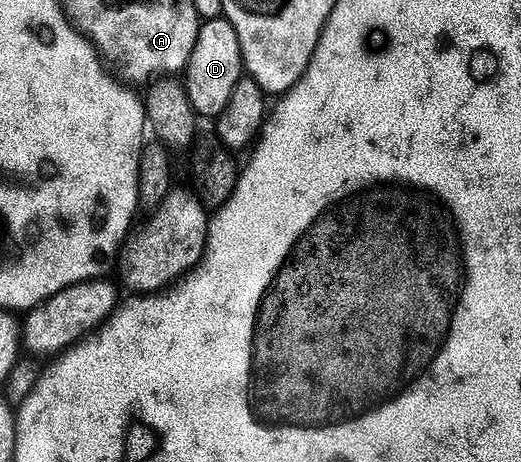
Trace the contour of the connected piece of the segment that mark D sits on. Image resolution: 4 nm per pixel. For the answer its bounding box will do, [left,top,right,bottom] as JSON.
[183,16,245,119]

